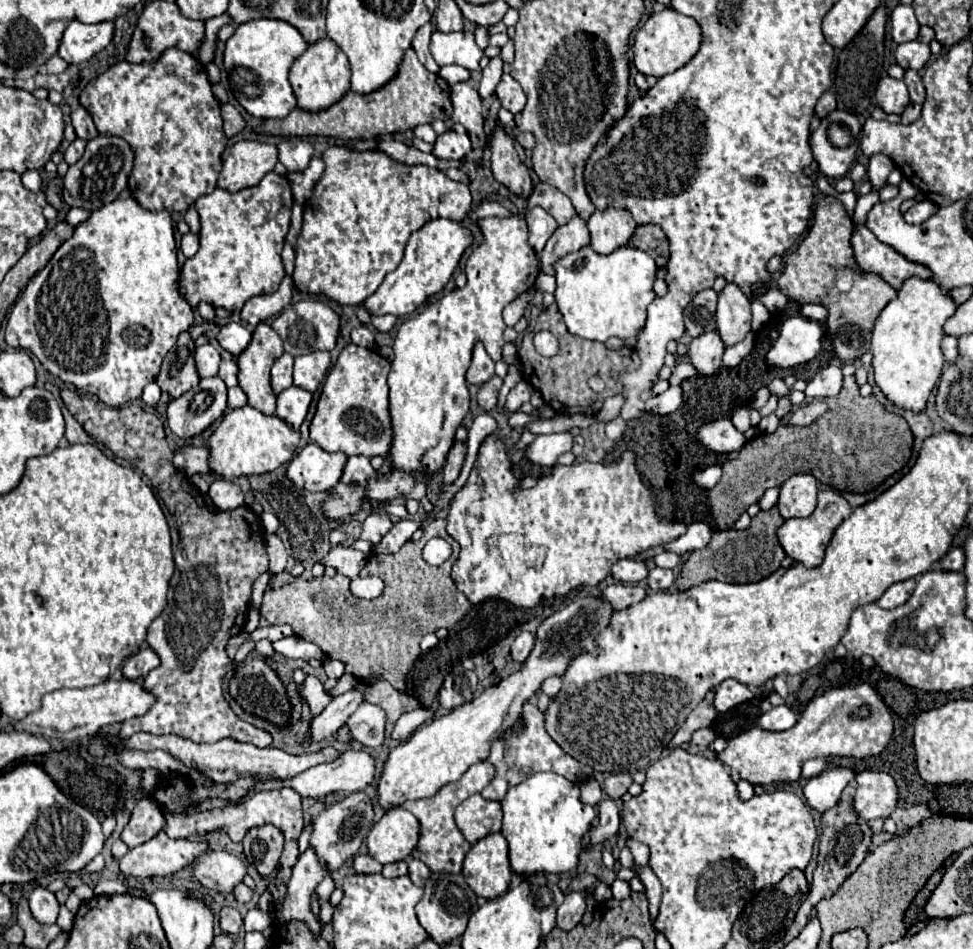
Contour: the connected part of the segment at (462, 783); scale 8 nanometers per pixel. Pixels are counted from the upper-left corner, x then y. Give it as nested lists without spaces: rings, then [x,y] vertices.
[[[481,761],[481,763],[475,763],[473,767],[469,767],[459,781],[445,785],[435,797],[403,803],[403,807],[407,811],[411,811],[421,823],[421,837],[419,837],[417,847],[413,849],[413,857],[421,859],[431,871],[451,871],[451,873],[461,871],[463,859],[465,859],[467,851],[471,849],[471,845],[465,841],[461,831],[457,829],[457,825],[453,821],[453,813],[455,813],[455,807],[459,803],[463,803],[467,797],[471,797],[475,793],[481,793],[483,787],[489,785],[489,781],[493,779],[493,773],[495,773],[493,765]]]

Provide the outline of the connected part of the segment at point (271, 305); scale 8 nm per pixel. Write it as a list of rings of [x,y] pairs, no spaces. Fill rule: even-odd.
[[[285,277],[279,291],[275,291],[271,295],[251,297],[245,303],[245,307],[241,309],[241,323],[257,327],[261,321],[275,317],[291,303],[291,293],[293,293],[293,279]]]

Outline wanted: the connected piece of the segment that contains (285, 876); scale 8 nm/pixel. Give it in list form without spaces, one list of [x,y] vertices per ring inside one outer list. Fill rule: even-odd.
[[[167,775],[165,779],[161,779],[161,783],[157,785],[157,789],[153,791],[153,799],[157,801],[157,805],[161,807],[161,813],[167,821],[165,825],[165,833],[173,839],[187,839],[187,837],[205,837],[211,831],[217,829],[227,829],[227,835],[231,837],[231,841],[243,841],[243,837],[247,835],[249,829],[253,829],[255,825],[275,825],[283,831],[284,850],[279,860],[279,868],[277,875],[273,877],[269,889],[275,895],[275,903],[281,903],[285,897],[285,885],[289,881],[291,875],[291,867],[297,861],[297,839],[303,831],[303,813],[301,813],[301,797],[293,791],[293,789],[273,789],[273,791],[259,791],[251,797],[247,797],[249,789],[257,783],[257,777],[241,777],[233,783],[215,783],[209,781],[207,785],[195,785],[191,781],[187,781],[185,777],[179,775]],[[217,797],[223,799],[225,805],[217,807],[217,809],[207,809],[207,811],[193,811],[197,805],[201,805],[203,801]],[[237,799],[245,799],[237,803]]]

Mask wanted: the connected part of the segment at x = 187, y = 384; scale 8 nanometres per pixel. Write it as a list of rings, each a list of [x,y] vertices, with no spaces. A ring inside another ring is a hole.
[[[183,333],[177,341],[177,345],[165,355],[165,361],[161,365],[161,373],[157,377],[157,385],[169,393],[171,399],[181,397],[191,387],[199,383],[199,375],[195,371],[193,353],[195,343],[189,333]]]

